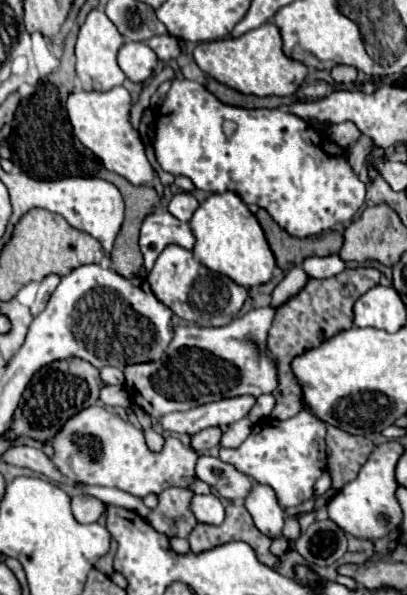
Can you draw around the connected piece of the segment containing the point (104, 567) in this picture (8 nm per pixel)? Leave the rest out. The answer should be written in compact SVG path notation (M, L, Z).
M111 540L110 550L107 555L103 556L96 562L95 567L101 571L102 573L110 576L114 572L113 568L113 560L116 554L116 550L118 548L117 542L115 540Z

